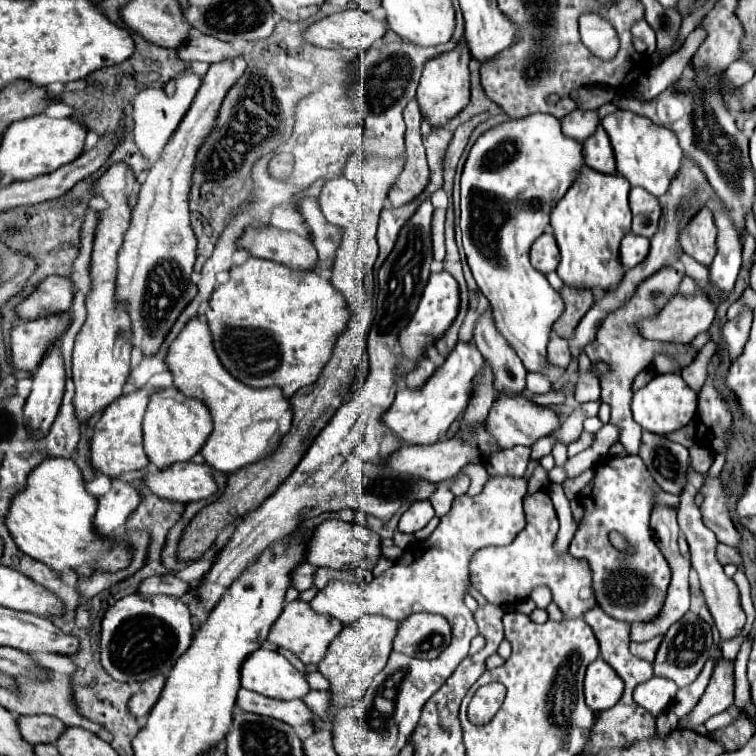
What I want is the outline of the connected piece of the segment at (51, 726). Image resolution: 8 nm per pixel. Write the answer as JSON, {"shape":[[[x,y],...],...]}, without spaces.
{"shape":[[[33,715],[33,717],[19,717],[19,731],[23,739],[27,739],[31,745],[39,743],[55,743],[63,731],[67,729],[63,721],[49,715]]]}

